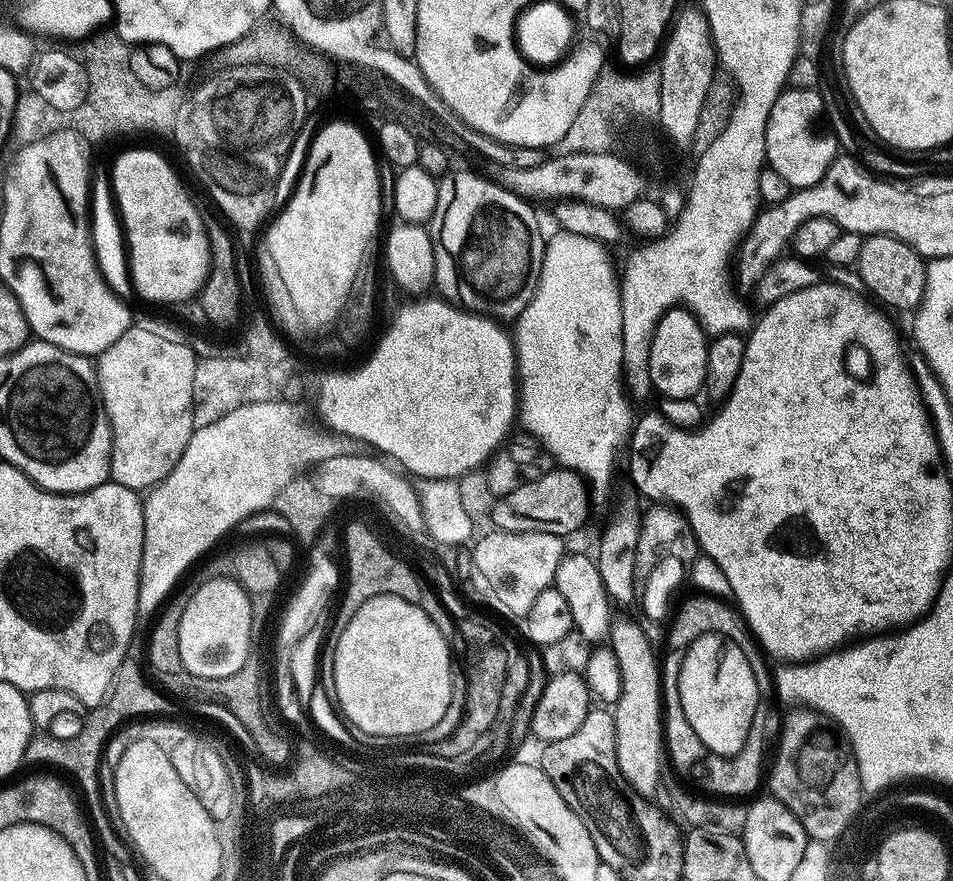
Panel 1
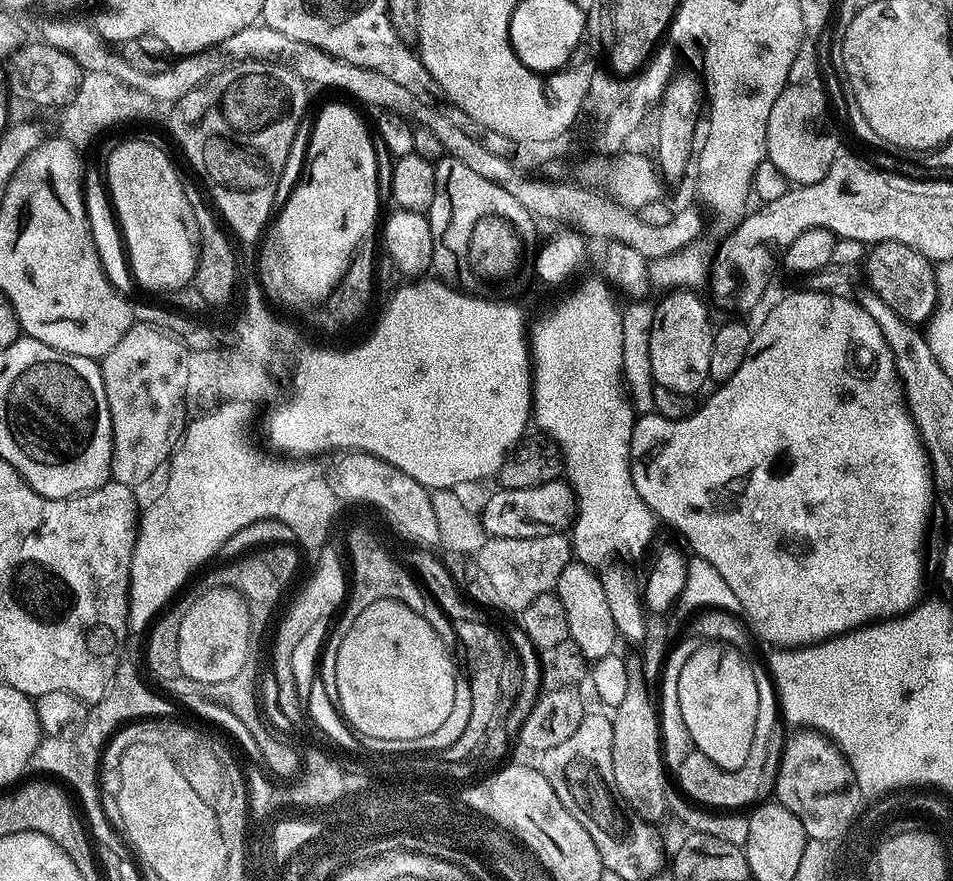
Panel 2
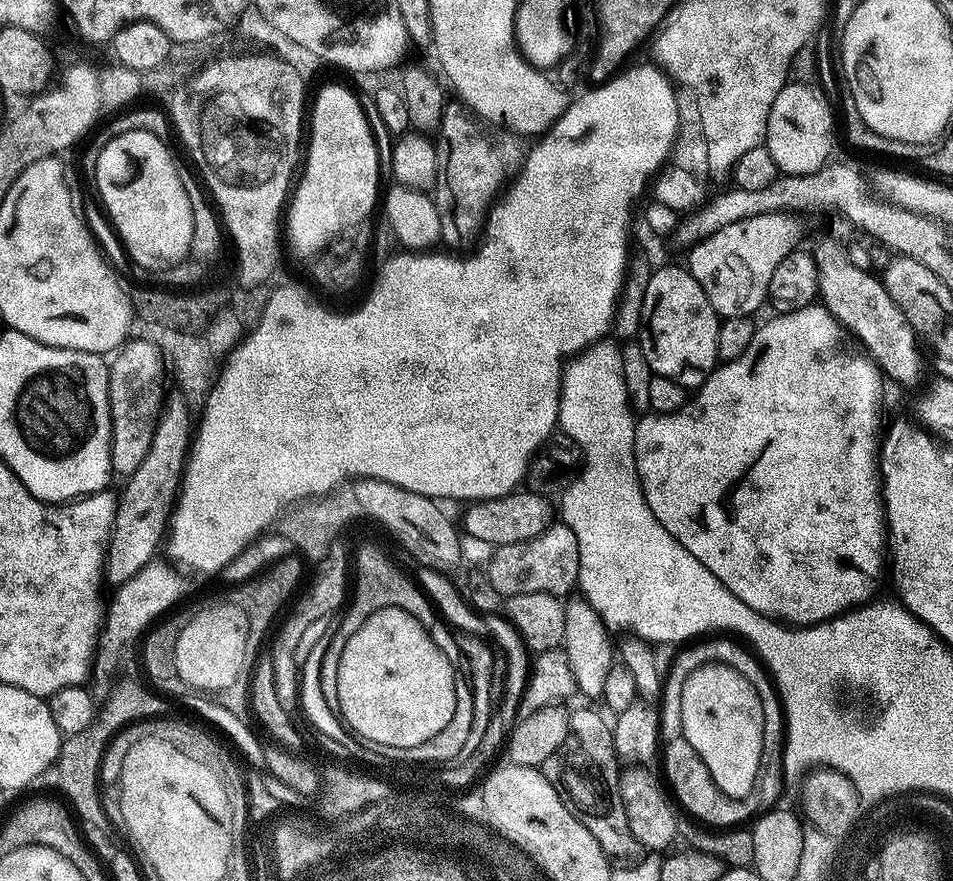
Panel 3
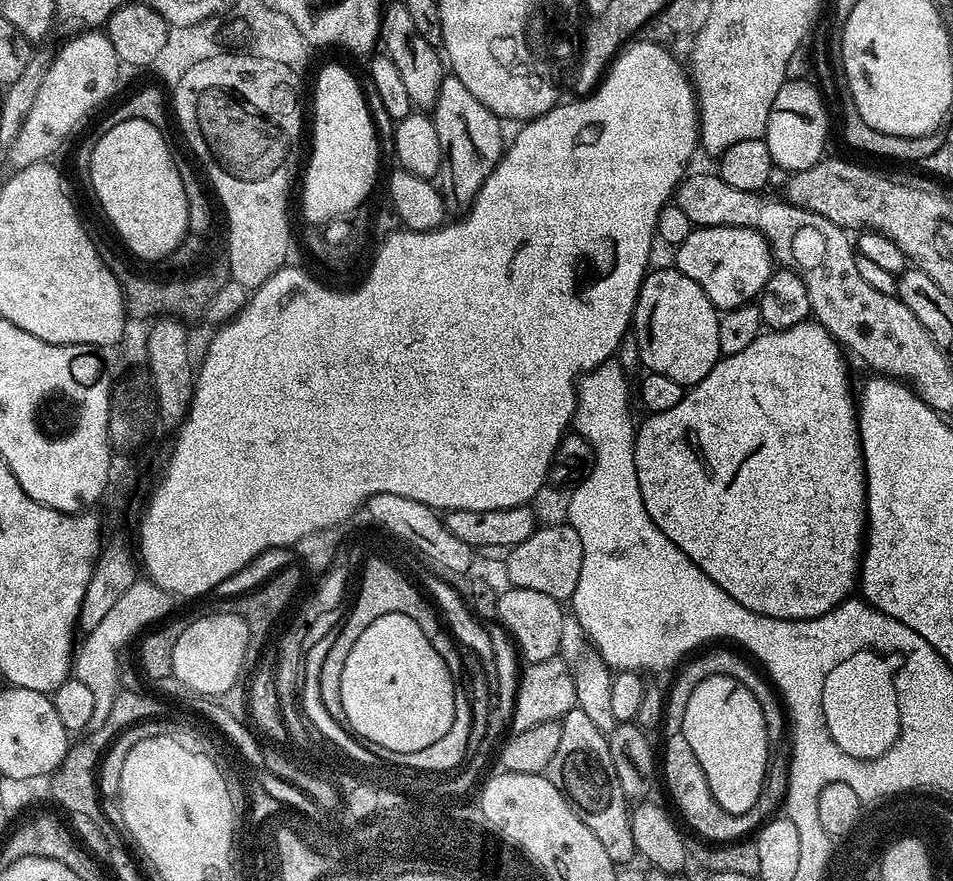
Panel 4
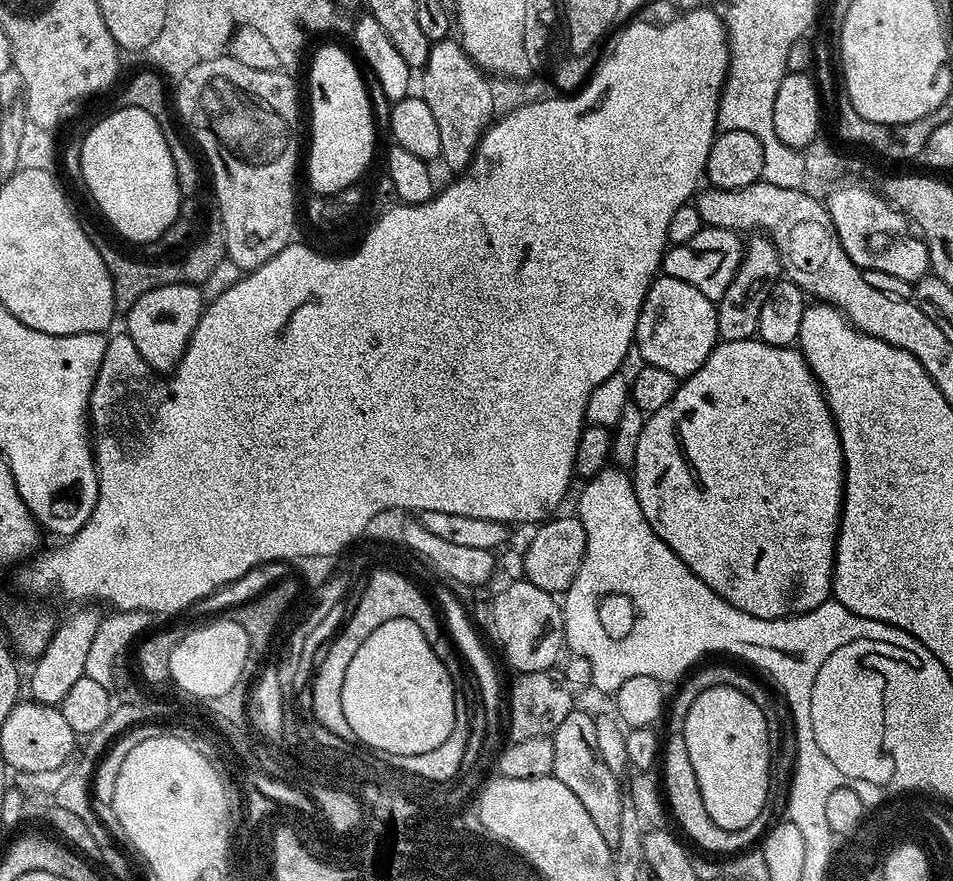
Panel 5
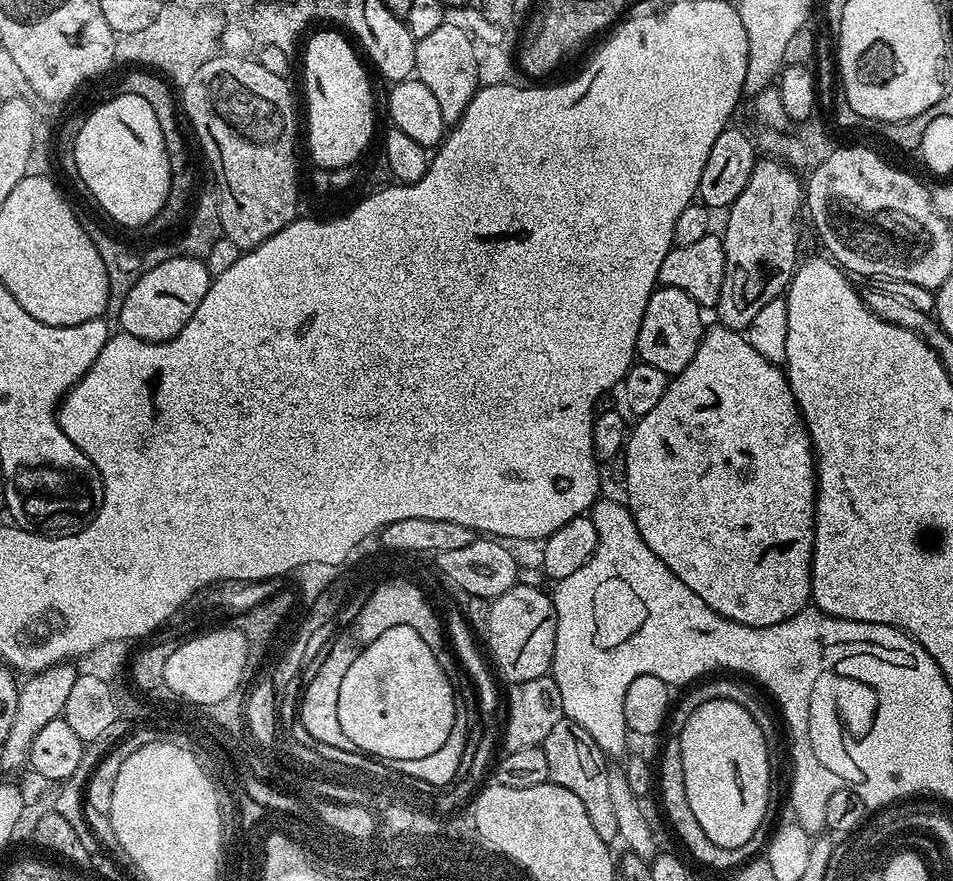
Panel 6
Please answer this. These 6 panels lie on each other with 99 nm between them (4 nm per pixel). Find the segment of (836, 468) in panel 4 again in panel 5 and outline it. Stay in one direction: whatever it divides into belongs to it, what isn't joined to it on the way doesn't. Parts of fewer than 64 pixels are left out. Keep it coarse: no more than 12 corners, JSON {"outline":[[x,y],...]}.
{"outline":[[726,340],[636,436],[646,522],[754,618],[829,603],[799,347]]}

